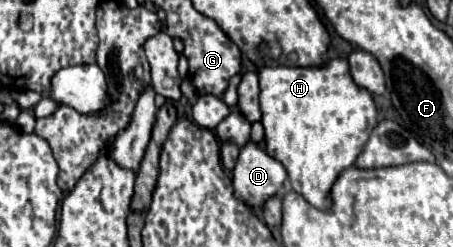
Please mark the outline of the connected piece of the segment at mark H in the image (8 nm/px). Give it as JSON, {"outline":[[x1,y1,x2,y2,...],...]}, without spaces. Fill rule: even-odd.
{"outline":[[343,57,327,59,327,63,321,67,265,67,259,71,259,85,263,111,261,123,265,127,267,153,283,163,293,191,303,195,317,209,327,209,327,195,331,191,331,185,343,169,355,163,357,155,363,149,363,143,369,139,371,131,377,125,377,107,373,95,353,81,347,59]]}

